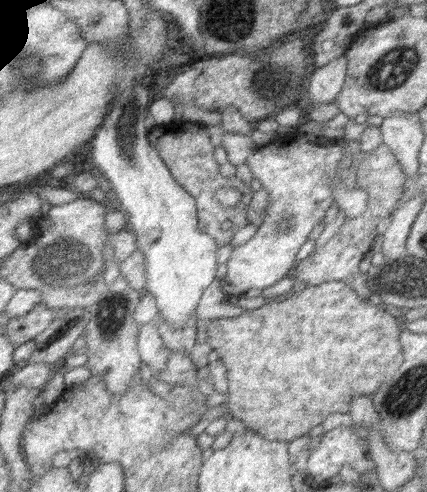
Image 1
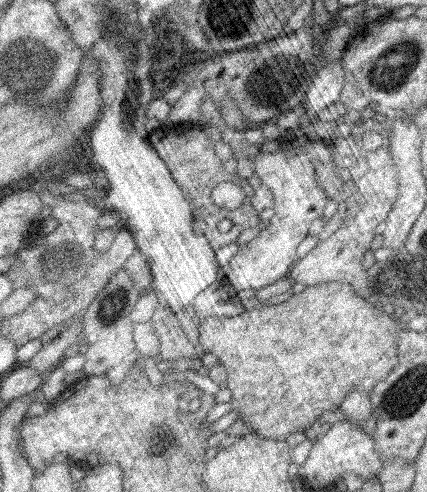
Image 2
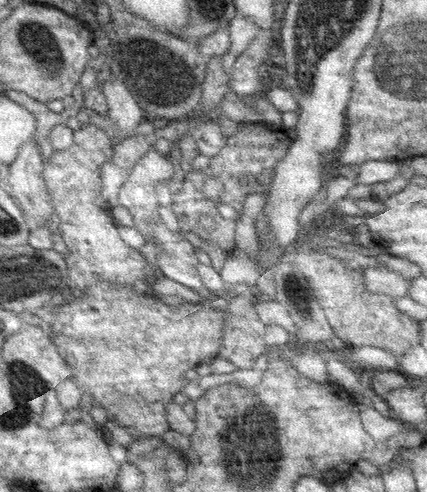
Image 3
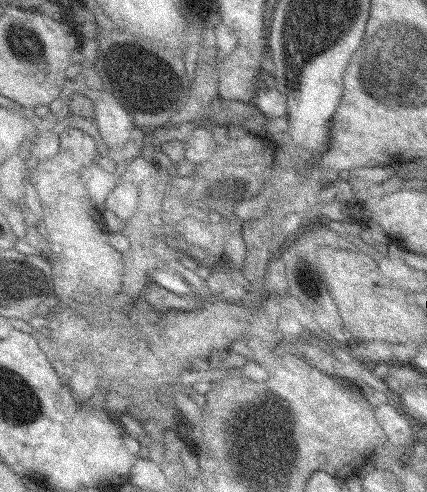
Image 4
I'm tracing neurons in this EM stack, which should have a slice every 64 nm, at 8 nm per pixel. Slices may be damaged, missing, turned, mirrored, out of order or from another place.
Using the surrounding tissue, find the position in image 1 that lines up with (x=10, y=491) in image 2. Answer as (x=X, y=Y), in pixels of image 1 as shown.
(x=10, y=491)

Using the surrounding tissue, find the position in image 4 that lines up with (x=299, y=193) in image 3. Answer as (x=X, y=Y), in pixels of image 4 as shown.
(x=286, y=199)

